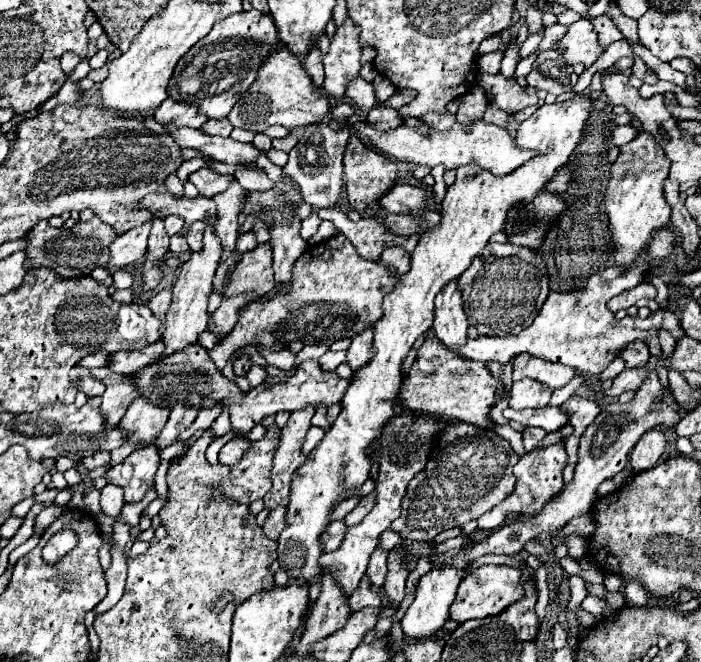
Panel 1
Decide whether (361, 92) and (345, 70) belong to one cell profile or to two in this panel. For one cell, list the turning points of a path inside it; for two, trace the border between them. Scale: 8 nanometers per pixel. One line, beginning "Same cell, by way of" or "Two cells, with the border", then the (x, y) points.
Two cells, with the border (346, 100), (345, 96), (347, 95), (348, 85), (350, 84), (350, 81), (359, 76)

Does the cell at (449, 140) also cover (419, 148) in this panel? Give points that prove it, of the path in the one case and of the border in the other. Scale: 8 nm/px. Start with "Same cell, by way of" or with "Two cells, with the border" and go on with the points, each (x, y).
Same cell, by way of (435, 151)

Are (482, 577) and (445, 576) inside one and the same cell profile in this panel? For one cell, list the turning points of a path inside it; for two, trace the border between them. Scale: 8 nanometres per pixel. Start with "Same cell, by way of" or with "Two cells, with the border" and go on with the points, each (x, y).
Two cells, with the border (449, 616), (449, 610), (451, 609), (452, 603), (454, 603), (454, 601), (456, 600), (458, 587), (462, 582), (463, 576), (465, 576)

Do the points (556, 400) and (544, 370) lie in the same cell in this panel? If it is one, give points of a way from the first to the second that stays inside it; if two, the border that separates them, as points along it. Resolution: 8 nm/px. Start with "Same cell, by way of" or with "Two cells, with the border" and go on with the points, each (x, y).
Two cells, with the border (553, 392), (558, 389), (562, 389), (564, 386), (570, 383), (570, 381), (572, 381), (572, 379), (574, 379), (574, 377), (576, 376)

